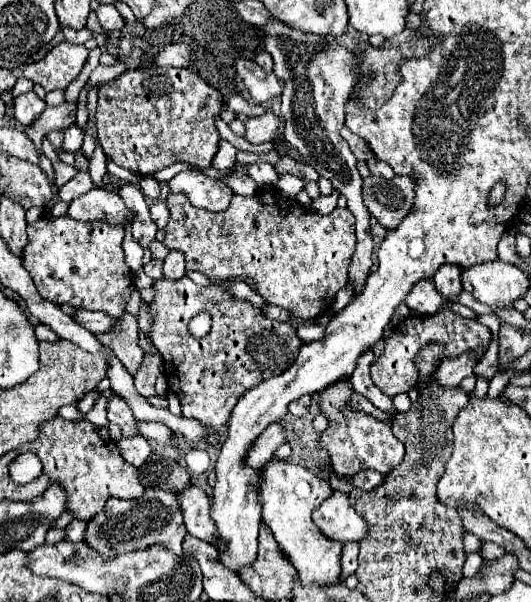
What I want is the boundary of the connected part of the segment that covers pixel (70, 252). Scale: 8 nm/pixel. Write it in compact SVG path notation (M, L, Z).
M45 215L33 225L27 225L29 243L23 265L37 291L41 291L41 297L57 305L73 305L121 317L129 299L127 285L133 283L121 247L123 235L125 231L121 231L121 227L107 227L107 223L81 223L67 215Z

